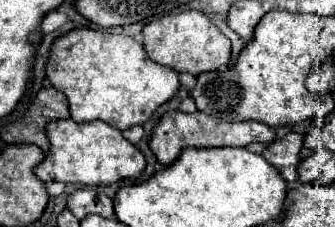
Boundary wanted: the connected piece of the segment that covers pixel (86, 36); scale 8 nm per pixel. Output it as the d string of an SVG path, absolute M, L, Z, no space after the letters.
M85 26L73 28L51 44L45 74L67 96L75 122L103 120L117 130L147 122L179 90L177 72L153 62L141 42L127 34L111 34Z

